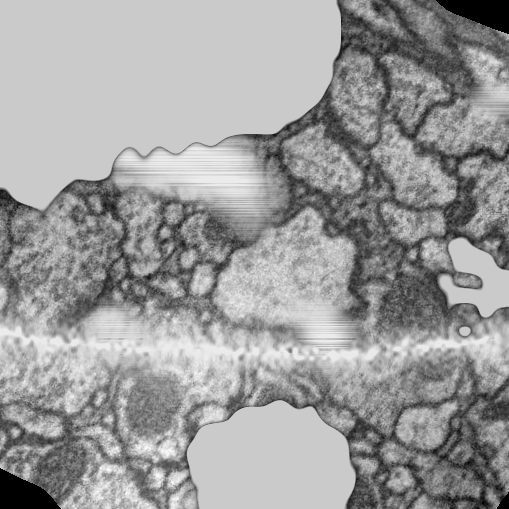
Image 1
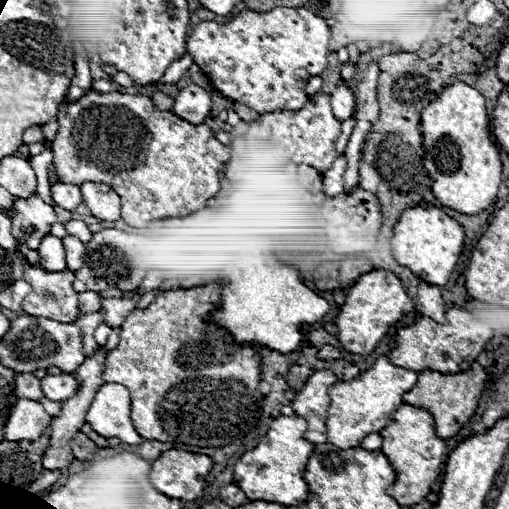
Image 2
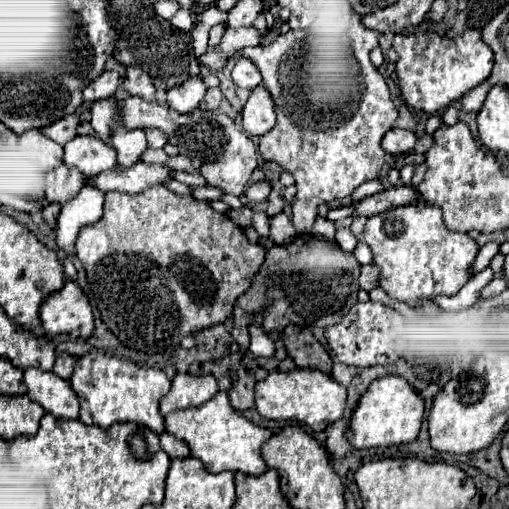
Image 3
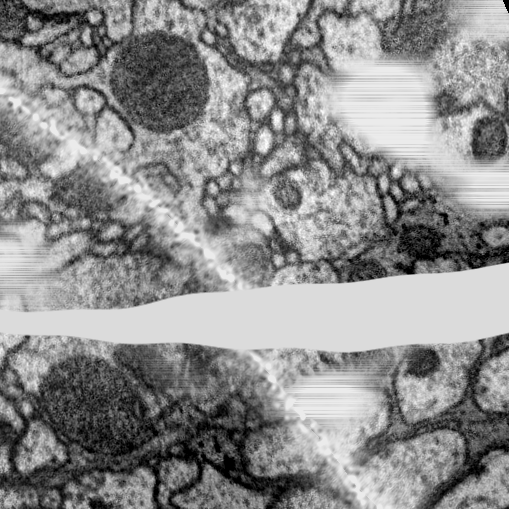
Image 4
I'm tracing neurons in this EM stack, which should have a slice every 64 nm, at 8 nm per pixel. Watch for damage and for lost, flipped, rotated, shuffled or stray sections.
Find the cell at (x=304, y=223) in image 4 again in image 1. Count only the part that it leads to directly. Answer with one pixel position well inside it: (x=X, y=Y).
(x=141, y=210)

